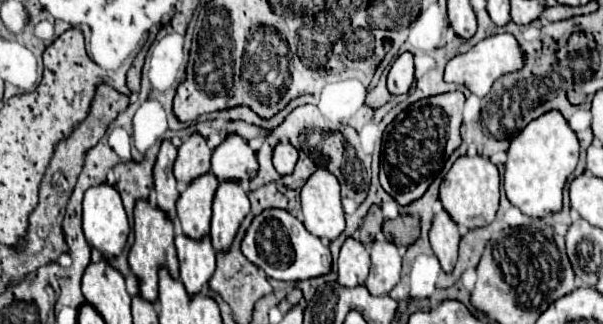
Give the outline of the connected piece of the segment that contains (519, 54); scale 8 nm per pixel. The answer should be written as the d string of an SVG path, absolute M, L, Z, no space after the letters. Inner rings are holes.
M503 32L503 34L495 34L495 36L481 40L467 54L461 54L449 60L445 68L445 80L461 84L469 88L475 96L485 98L497 78L511 74L511 72L519 72L523 66L525 66L525 56L523 56L523 50L519 48L519 42L515 40L513 34Z

